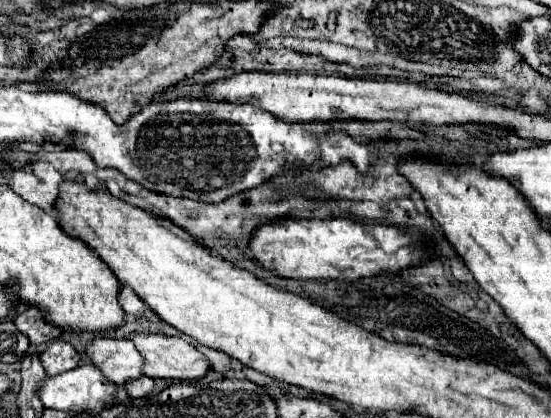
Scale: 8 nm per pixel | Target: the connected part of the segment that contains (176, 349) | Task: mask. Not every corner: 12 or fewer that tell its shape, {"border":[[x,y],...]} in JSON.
{"border":[[137,334],[145,374],[201,380],[209,360],[183,338]]}

